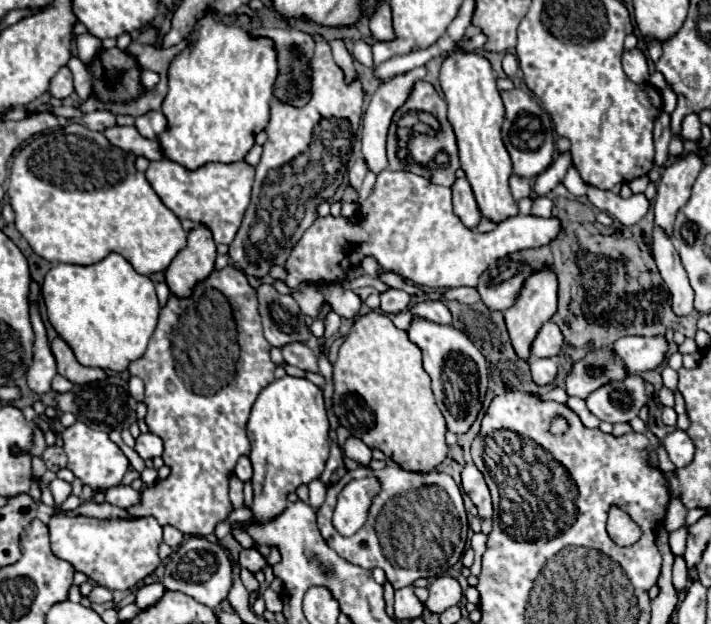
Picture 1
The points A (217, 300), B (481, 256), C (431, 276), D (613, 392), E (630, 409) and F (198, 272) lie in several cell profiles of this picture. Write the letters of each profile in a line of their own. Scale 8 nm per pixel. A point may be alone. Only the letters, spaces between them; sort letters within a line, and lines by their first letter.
A
B C
D E
F

